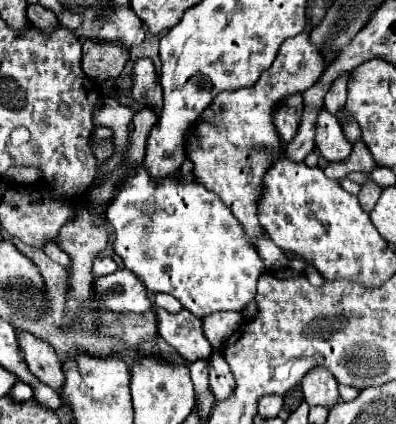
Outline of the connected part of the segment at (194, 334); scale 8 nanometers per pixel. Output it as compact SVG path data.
M152 302L152 312L158 320L158 334L176 348L176 352L186 362L206 360L212 354L212 346L202 332L202 320L196 318L192 312L182 310L178 314L170 314L158 304Z

